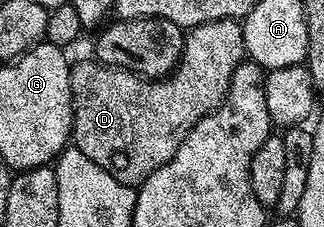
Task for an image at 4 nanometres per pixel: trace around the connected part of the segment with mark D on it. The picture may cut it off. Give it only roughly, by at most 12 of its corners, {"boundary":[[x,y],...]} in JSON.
{"boundary":[[239,20],[187,30],[149,79],[72,71],[71,144],[139,187],[224,101]]}

